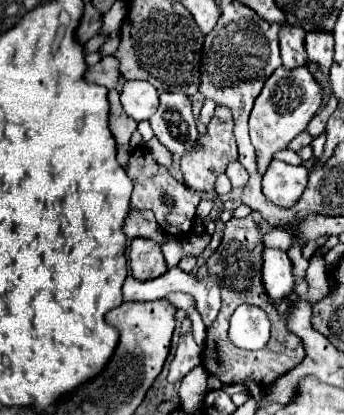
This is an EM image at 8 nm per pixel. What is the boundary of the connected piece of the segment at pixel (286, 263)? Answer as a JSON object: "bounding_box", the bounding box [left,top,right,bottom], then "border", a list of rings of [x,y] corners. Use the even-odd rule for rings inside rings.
{"bounding_box":[263,248,295,302],"border":[[[265,248],[265,252],[263,252],[263,284],[275,302],[289,296],[289,292],[295,286],[295,276],[293,276],[293,262],[287,256],[287,252]]]}

